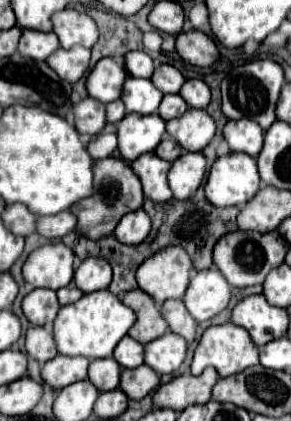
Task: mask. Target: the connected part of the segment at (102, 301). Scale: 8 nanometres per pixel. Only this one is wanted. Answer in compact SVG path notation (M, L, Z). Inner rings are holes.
M110 289L86 293L74 305L64 305L58 311L58 317L54 321L54 339L56 339L58 353L70 357L82 355L88 359L112 357L114 347L128 333L134 321L136 321L134 311L128 305L124 305Z

